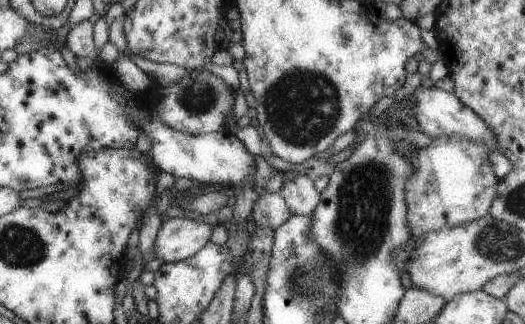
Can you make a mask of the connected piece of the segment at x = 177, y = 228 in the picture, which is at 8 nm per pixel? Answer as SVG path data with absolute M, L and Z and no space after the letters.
M184 217L165 220L154 242L154 258L178 262L196 254L208 244L213 227L208 222Z

